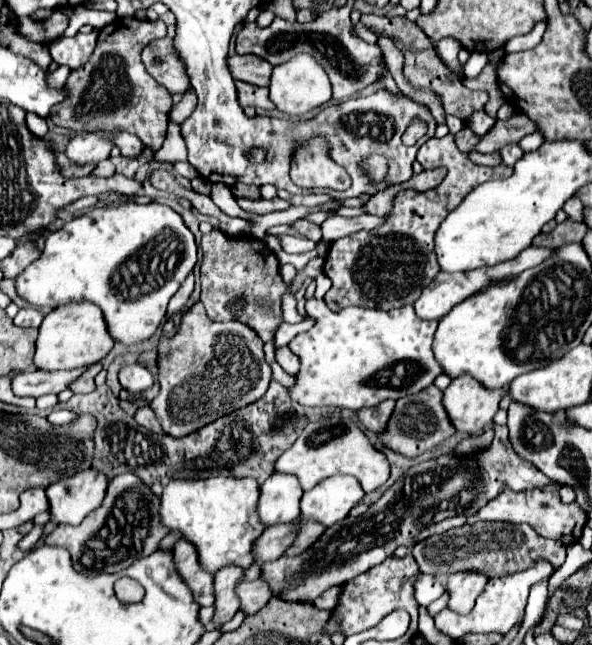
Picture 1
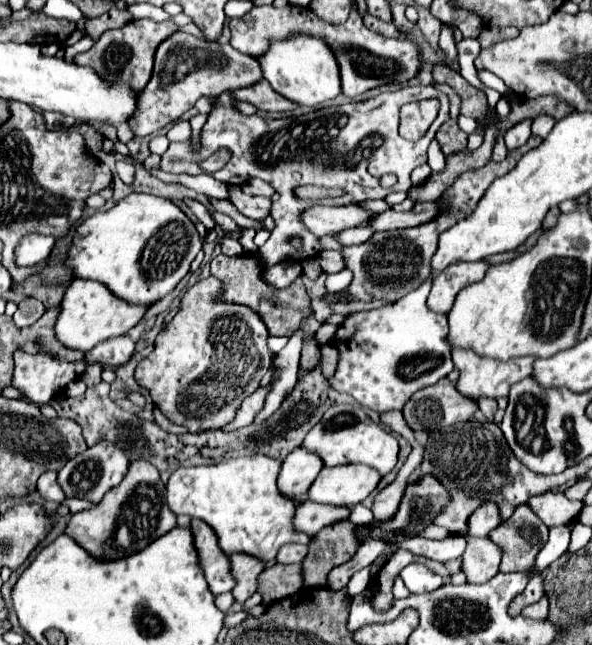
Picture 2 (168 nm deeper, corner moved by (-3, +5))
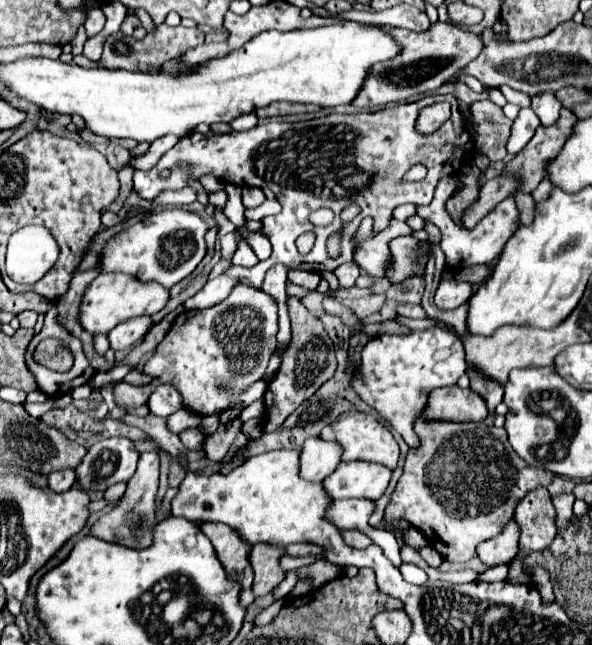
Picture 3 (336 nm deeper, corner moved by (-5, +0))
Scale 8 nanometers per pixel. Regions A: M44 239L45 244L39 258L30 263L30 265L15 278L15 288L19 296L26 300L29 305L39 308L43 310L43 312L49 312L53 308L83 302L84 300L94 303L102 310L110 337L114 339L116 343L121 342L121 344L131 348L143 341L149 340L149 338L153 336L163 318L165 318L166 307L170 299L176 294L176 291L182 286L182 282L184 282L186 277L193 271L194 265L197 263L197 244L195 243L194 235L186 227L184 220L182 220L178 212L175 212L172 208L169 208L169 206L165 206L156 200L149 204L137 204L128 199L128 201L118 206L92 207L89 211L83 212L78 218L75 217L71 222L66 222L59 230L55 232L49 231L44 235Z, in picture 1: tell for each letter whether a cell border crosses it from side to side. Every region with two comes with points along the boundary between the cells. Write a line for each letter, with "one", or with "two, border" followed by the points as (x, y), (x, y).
A: one

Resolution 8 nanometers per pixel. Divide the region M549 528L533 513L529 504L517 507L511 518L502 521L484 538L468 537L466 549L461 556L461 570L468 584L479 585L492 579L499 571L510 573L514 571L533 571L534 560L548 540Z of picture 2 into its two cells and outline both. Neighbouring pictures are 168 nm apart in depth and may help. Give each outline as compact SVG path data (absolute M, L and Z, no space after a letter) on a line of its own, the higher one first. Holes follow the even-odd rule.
M529 504L517 507L511 518L488 533L488 539L501 548L499 571L533 571L534 560L548 540L549 528L533 513Z
M468 537L466 549L461 556L461 570L468 584L479 585L492 579L499 572L502 558L501 548L484 538Z

